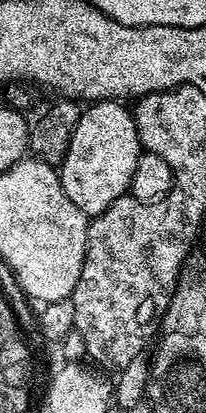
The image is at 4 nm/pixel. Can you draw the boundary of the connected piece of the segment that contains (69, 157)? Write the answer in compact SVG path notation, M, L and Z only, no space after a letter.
M116 100L90 103L82 111L65 159L59 165L61 185L67 198L90 218L98 216L111 206L111 202L128 193L135 162L139 162L143 151L132 111L125 107Z

